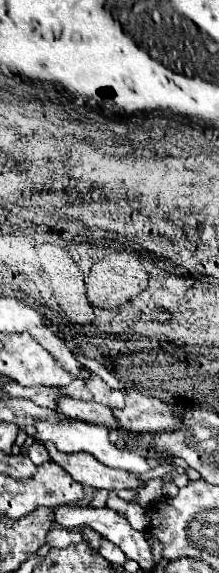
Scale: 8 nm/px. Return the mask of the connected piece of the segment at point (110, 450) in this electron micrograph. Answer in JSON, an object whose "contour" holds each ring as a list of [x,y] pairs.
{"contour":[[[38,419],[34,423],[34,439],[40,441],[40,443],[54,443],[60,451],[64,453],[74,453],[74,451],[86,451],[86,453],[92,453],[100,463],[108,465],[108,467],[114,467],[114,469],[123,469],[124,471],[132,471],[136,475],[142,475],[150,470],[150,465],[146,461],[146,457],[134,453],[134,451],[128,451],[128,449],[120,449],[116,445],[112,445],[108,441],[108,429],[102,429],[102,427],[96,427],[96,425],[90,425],[90,423],[84,423],[84,421],[74,421],[74,419],[66,419],[66,421],[58,421],[58,423],[50,423],[50,421],[42,421]]]}

